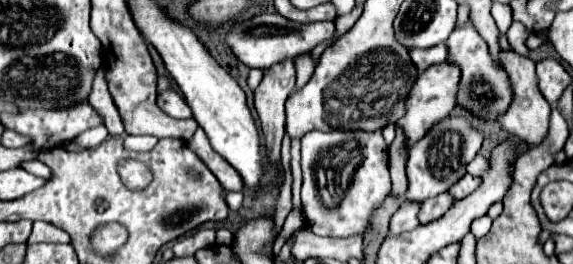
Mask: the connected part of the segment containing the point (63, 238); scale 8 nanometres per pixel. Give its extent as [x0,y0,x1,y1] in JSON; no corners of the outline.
[28,221,70,243]

